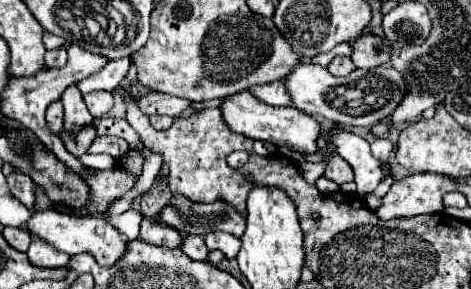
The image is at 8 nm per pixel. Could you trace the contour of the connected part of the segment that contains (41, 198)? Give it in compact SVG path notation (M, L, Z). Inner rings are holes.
M35 188L35 210L49 210L49 208L69 208L69 206L67 206L67 204L55 204L55 202L49 202L45 190Z

